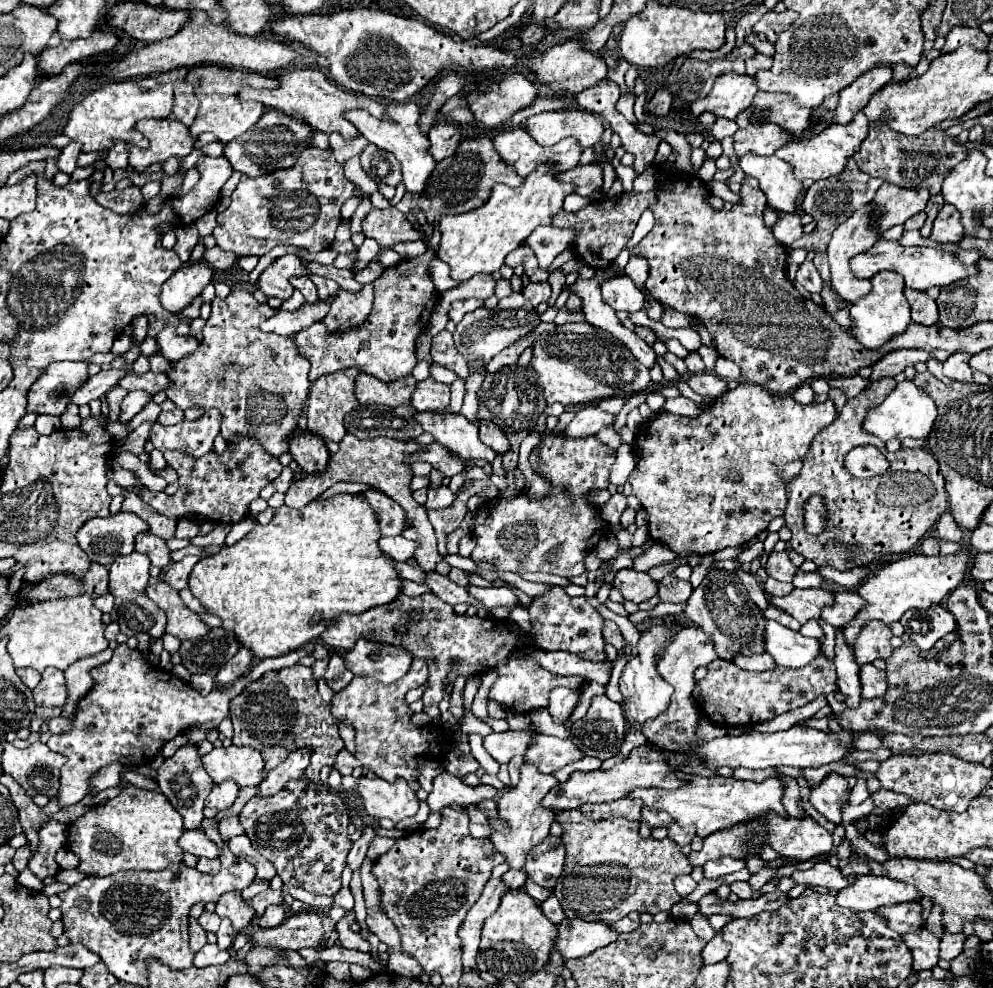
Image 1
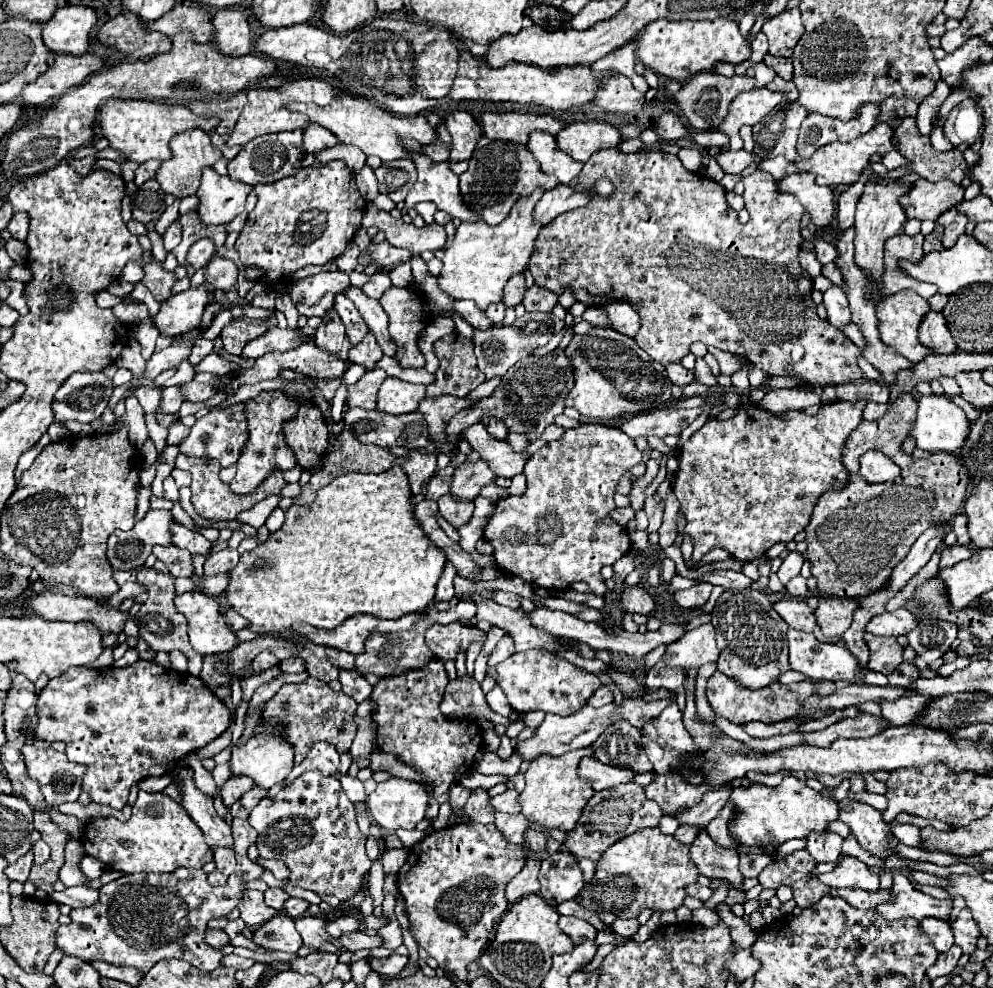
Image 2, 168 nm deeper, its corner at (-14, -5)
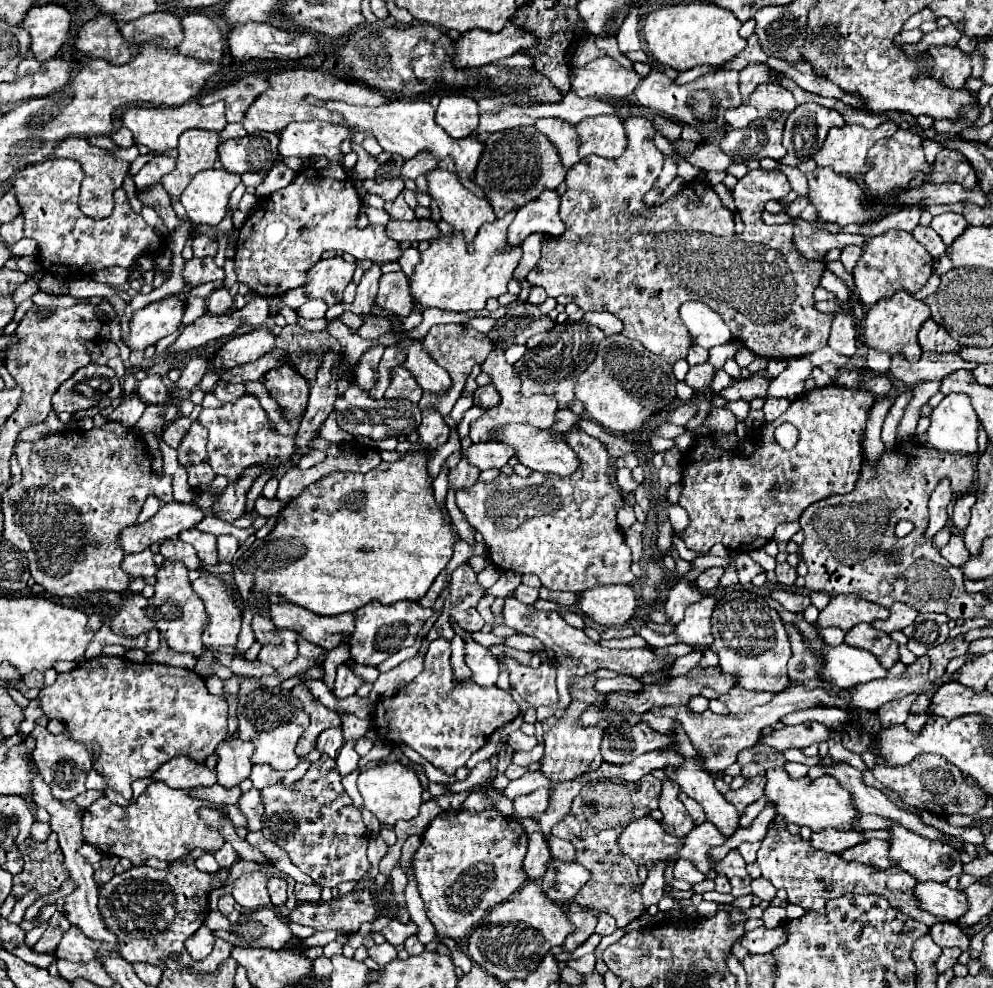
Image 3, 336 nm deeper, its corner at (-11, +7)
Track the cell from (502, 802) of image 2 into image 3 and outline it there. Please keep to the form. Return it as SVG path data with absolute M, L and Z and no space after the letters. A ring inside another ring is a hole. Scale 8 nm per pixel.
M527 772L525 776L521 776L519 780L511 780L509 786L505 788L505 794L509 800L521 796L521 794L531 794L537 788L551 788L551 780L547 776L543 776L543 772Z

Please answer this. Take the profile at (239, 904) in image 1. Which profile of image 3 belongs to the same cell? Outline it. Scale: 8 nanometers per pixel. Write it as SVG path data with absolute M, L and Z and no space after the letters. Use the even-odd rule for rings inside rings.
M251 872L243 874L233 884L233 898L235 902L245 910L259 910L271 904L269 892L267 892L267 876L263 872Z

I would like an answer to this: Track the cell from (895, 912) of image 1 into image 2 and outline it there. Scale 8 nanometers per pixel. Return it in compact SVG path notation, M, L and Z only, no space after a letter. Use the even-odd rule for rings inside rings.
M922 918L920 920L920 928L926 934L926 938L932 942L932 946L938 952L946 952L950 950L950 946L954 944L954 936L952 936L952 928L946 920L938 920L938 918Z

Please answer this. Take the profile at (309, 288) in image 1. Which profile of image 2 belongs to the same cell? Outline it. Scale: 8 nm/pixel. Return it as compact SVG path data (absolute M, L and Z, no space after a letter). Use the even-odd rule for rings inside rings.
M332 308L322 316L322 324L316 328L314 334L314 344L318 348L326 348L326 352L340 352L344 340L346 340L344 324L338 318L338 312Z

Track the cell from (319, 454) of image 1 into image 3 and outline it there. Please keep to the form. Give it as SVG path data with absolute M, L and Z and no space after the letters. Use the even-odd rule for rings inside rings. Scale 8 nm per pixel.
M281 362L279 368L273 368L265 376L265 388L275 398L285 414L285 418L301 416L303 408L307 406L309 384L303 376L293 368L291 362Z

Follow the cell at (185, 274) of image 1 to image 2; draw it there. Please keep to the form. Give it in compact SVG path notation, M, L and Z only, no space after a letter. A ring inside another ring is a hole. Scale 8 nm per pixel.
M206 284L198 288L188 288L180 294L170 296L160 306L160 312L152 320L162 334L176 336L200 326L202 312L208 302L210 302L210 292Z

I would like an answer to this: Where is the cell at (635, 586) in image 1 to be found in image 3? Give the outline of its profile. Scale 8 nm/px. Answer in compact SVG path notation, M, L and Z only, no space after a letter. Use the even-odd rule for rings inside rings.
M593 586L579 592L575 606L601 626L621 626L635 614L637 596L631 586Z

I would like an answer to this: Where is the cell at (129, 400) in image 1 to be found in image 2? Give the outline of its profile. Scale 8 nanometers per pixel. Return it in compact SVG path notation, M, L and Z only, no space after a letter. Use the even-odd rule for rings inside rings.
M172 386L172 388L164 388L162 390L162 400L158 404L158 410L162 414L178 414L180 410L180 404L182 404L182 396L178 392L178 386Z

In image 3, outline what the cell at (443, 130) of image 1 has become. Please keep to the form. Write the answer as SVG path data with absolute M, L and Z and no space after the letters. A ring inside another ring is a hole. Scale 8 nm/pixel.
M449 94L441 96L441 104L437 108L437 124L443 126L453 138L469 136L479 122L477 102L469 96Z

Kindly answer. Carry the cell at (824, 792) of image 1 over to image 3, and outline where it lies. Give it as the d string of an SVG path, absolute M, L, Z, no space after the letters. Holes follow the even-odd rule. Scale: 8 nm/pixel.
M899 824L893 826L893 828L889 828L889 832L893 834L893 838L891 838L891 860L895 860L895 864L901 866L905 872L911 872L911 876L915 876L919 882L933 880L933 882L945 884L951 876L959 878L963 874L961 856L947 842L923 838L923 836L915 834L915 832L899 826Z

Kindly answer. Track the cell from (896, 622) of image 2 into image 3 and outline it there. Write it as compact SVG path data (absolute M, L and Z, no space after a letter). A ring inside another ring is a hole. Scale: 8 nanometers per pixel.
M895 602L895 604L891 606L891 616L889 616L889 620L879 620L879 622L875 622L873 626L875 626L877 630L883 630L883 632L891 634L891 632L897 632L897 630L905 630L909 624L913 624L915 618L917 618L917 614L919 614L919 612L917 612L915 608L911 608L911 606L903 604L903 602Z

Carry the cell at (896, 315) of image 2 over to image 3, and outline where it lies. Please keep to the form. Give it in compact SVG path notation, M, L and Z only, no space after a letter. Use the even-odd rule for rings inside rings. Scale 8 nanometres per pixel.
M897 292L891 300L881 300L879 304L873 304L863 320L863 342L879 352L887 352L887 354L903 354L909 362L917 362L921 358L921 348L917 342L917 332L923 326L923 322L931 316L927 304L923 304L921 300L915 300L911 294L907 292Z

